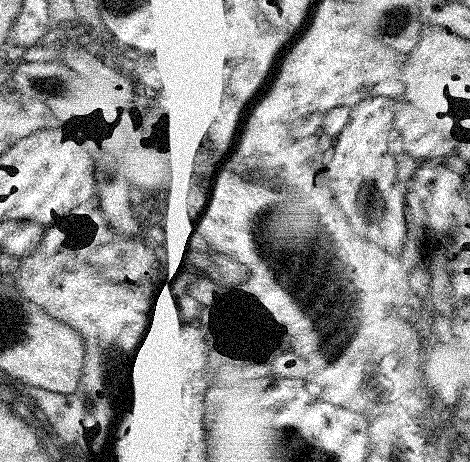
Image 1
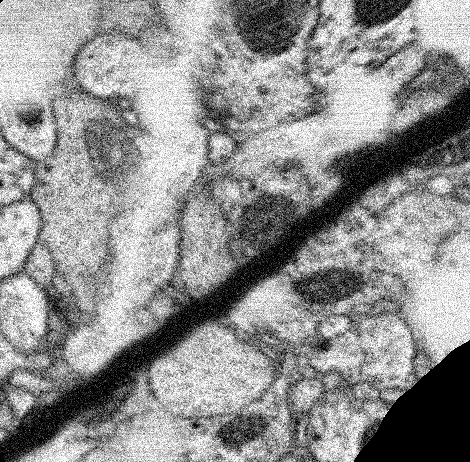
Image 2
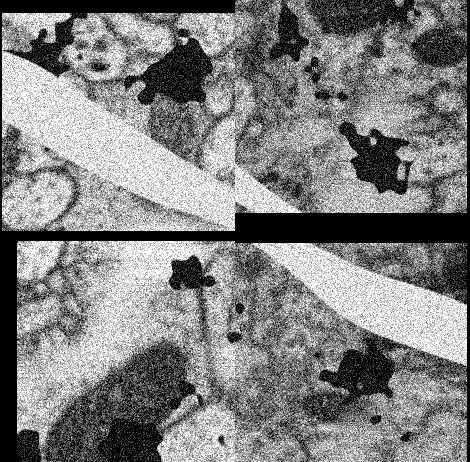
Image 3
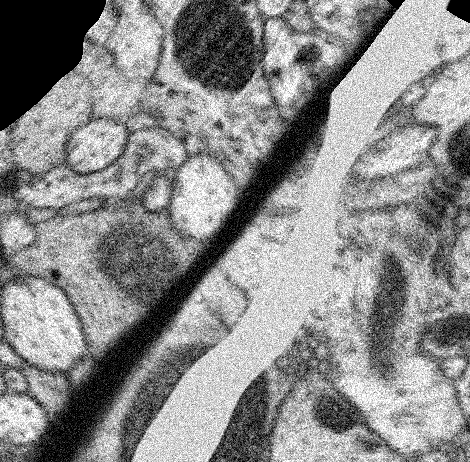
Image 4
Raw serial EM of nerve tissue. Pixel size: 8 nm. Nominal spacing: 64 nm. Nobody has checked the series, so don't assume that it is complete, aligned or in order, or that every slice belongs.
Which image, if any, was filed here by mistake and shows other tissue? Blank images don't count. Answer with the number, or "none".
1

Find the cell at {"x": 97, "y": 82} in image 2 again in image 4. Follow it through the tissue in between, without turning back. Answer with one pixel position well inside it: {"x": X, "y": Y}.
{"x": 94, "y": 146}

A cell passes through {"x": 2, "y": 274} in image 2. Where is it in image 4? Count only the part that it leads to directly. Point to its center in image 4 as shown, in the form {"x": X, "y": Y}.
{"x": 42, "y": 323}

